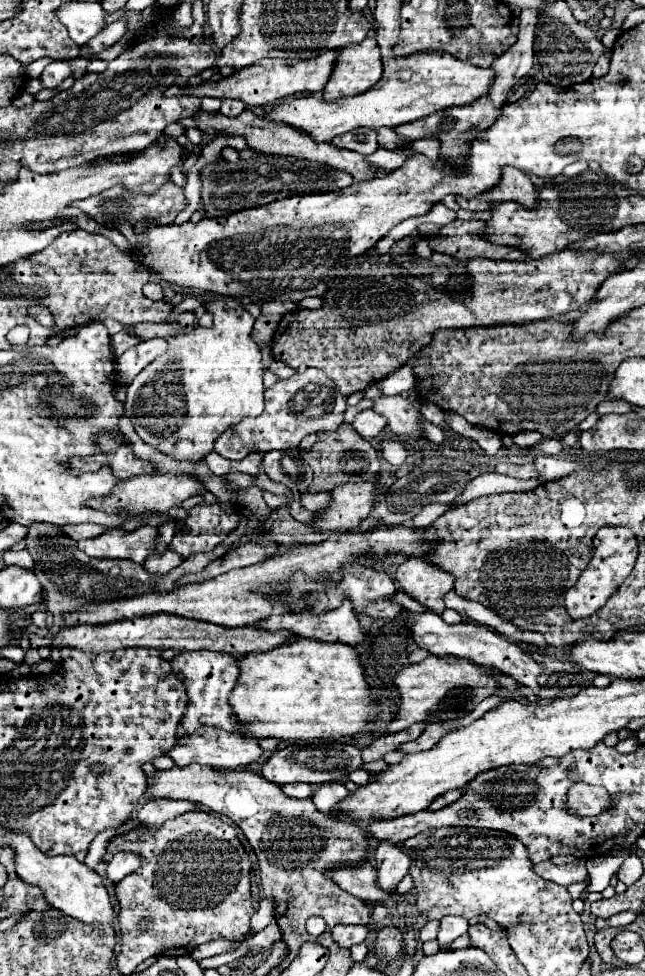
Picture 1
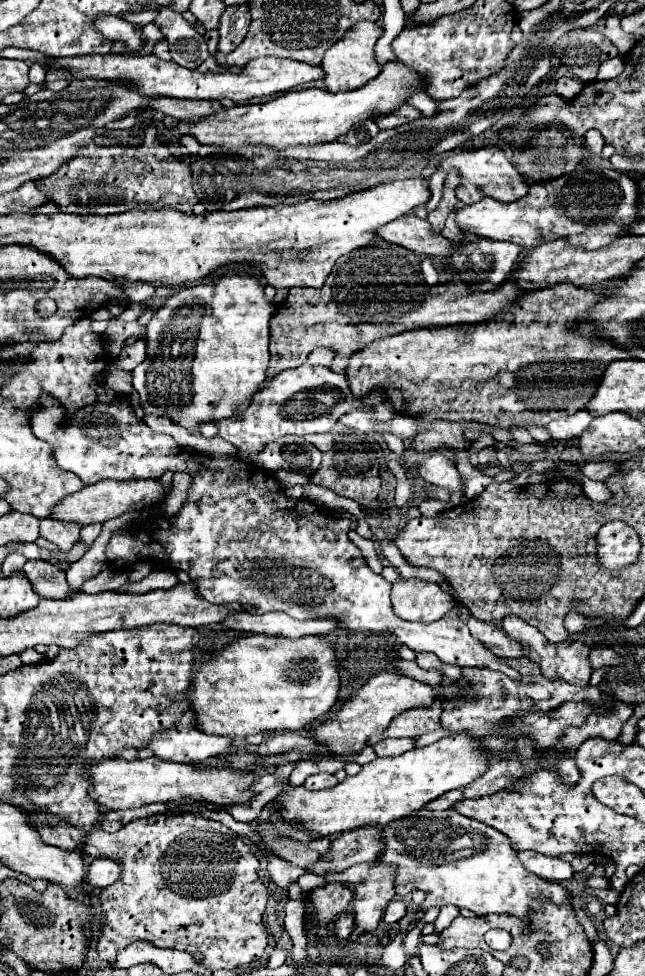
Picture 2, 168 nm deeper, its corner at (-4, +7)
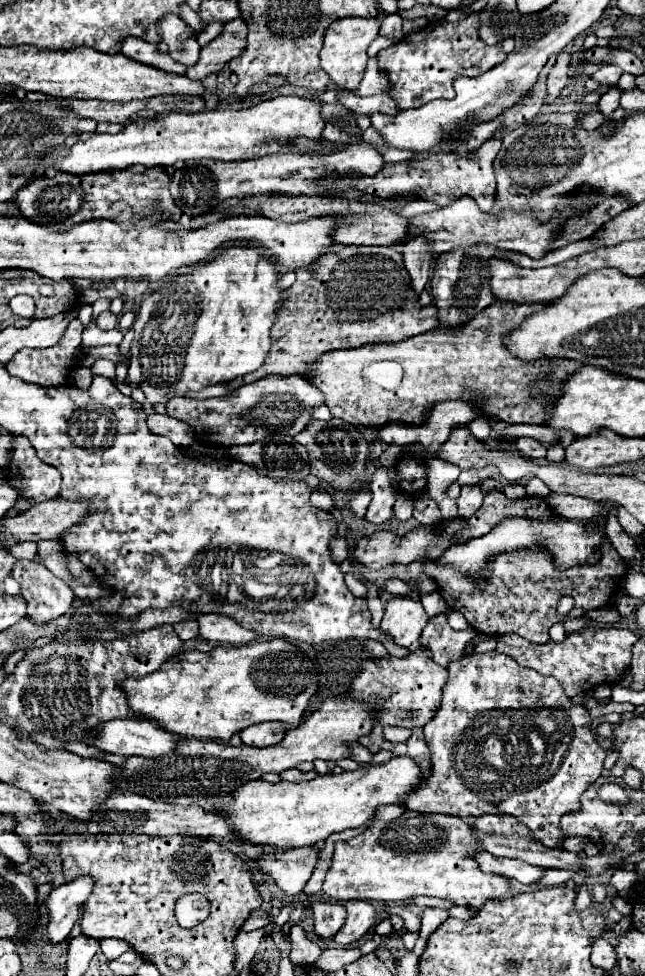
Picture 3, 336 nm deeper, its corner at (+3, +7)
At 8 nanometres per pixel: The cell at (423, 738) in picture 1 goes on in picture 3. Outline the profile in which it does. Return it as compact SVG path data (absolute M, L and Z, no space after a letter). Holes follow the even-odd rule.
M353 743L351 745L351 759L359 761L359 763L371 763L373 753L367 747L363 747L361 743Z

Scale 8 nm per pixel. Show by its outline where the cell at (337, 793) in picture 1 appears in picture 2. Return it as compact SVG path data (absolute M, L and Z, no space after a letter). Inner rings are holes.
M318 773L318 775L310 775L304 781L306 789L328 789L332 785L336 785L336 777L332 773Z

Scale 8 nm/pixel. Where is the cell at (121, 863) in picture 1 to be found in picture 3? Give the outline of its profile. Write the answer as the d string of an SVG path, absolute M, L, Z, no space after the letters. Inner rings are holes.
M77 877L73 881L53 887L47 899L49 913L51 913L47 937L53 943L59 943L65 937L69 937L73 925L79 919L79 913L81 913L79 909L83 907L91 891L93 891L93 877Z

